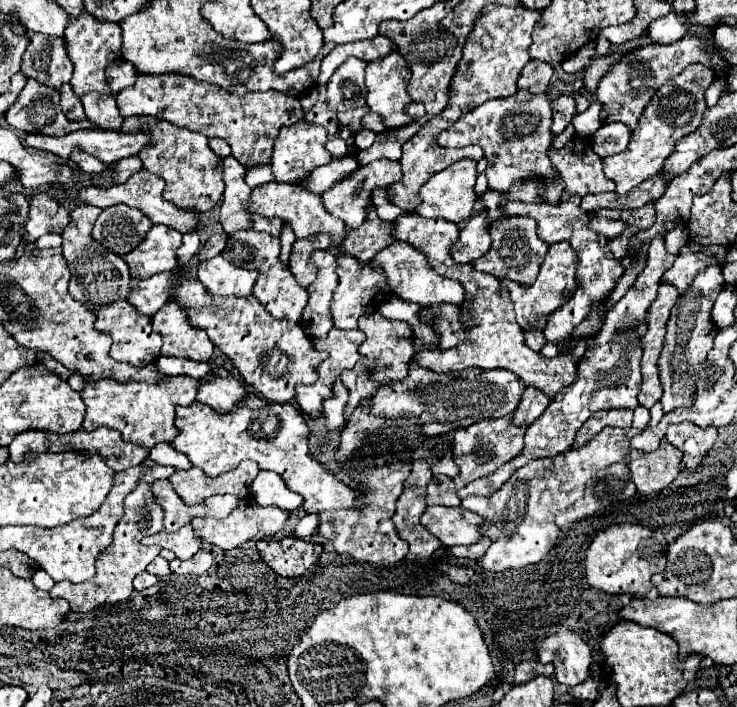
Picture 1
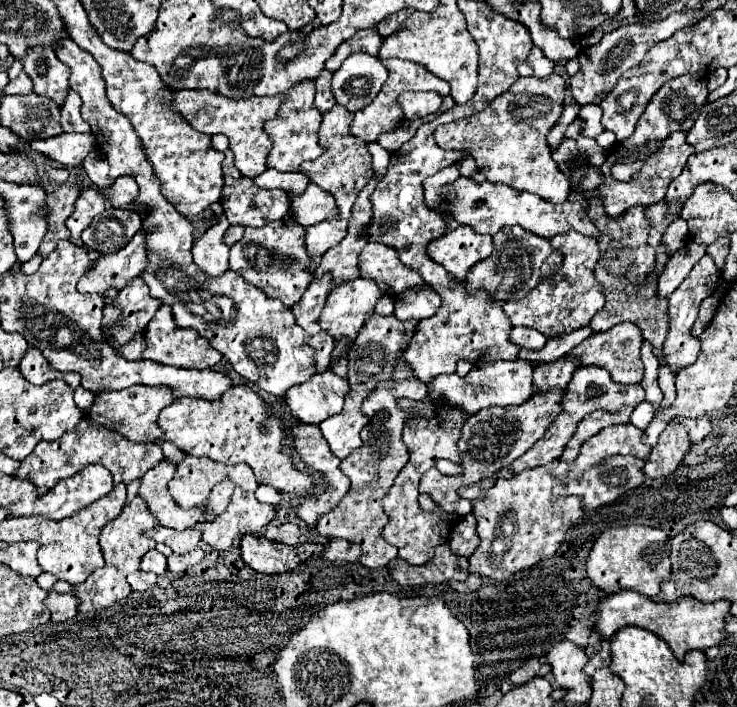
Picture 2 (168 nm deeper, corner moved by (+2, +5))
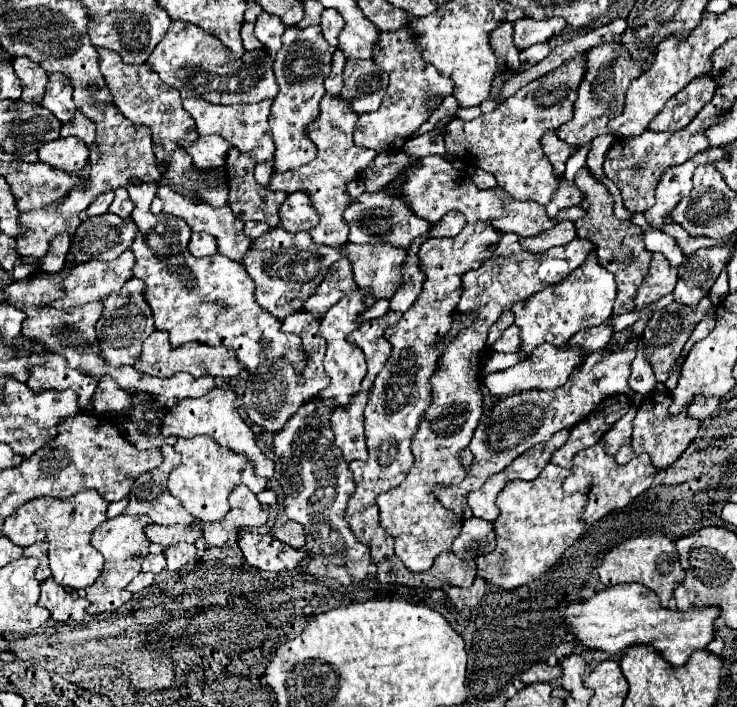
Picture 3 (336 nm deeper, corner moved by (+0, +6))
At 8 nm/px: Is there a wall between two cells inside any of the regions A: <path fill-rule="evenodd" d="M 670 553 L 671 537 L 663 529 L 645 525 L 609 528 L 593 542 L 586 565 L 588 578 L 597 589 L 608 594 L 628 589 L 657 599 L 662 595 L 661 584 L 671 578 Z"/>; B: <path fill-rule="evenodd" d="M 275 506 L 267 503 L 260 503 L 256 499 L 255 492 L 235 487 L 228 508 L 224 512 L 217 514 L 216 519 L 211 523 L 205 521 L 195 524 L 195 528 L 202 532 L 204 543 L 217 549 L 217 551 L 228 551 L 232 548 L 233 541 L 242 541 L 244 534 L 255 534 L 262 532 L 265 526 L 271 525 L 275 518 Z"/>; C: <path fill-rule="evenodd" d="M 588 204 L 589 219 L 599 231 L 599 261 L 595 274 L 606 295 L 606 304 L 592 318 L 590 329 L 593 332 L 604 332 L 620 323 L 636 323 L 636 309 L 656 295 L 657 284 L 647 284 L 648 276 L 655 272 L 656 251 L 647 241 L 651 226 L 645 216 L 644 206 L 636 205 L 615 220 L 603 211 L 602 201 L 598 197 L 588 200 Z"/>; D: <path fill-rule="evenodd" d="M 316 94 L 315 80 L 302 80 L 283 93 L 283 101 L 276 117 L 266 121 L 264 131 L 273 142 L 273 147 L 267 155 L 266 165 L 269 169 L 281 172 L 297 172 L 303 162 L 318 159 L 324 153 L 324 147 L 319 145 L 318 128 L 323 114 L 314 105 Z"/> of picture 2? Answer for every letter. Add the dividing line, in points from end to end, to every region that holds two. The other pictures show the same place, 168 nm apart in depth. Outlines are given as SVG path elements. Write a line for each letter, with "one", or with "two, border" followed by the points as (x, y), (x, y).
A: one
B: one
C: one
D: one

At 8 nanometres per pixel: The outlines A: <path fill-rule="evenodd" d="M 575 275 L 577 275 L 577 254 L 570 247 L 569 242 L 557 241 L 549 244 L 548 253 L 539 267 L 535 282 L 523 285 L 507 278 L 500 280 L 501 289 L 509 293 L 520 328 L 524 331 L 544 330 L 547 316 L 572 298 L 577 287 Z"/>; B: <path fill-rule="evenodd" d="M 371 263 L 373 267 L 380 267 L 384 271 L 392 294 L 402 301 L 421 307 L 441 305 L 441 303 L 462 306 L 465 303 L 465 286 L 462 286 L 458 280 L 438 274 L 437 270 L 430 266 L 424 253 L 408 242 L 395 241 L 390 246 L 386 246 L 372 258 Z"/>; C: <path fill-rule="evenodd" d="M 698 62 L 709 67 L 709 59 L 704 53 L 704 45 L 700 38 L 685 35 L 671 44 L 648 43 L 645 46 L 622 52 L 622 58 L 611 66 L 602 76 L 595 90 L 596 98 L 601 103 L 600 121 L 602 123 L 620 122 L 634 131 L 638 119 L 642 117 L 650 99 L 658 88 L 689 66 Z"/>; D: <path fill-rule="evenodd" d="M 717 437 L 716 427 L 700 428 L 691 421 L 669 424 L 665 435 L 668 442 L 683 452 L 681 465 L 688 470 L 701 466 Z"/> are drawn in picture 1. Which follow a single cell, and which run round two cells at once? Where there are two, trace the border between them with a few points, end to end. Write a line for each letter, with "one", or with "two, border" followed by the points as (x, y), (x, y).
A: one
B: one
C: one
D: one

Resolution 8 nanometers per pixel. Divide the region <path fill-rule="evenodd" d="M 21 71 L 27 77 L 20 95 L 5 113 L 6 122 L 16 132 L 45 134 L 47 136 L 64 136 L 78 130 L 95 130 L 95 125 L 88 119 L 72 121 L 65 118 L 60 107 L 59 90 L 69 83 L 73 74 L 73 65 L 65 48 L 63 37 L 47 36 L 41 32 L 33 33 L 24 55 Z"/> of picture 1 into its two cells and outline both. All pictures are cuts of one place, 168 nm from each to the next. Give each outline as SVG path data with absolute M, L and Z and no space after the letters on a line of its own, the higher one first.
M41 32L33 33L22 55L21 71L27 78L34 78L57 91L62 85L69 83L73 65L63 37L47 36Z
M27 78L20 95L5 113L6 122L16 132L45 134L47 136L64 136L78 130L95 130L95 125L88 119L72 121L65 118L60 107L60 93L53 87L41 84L34 78Z

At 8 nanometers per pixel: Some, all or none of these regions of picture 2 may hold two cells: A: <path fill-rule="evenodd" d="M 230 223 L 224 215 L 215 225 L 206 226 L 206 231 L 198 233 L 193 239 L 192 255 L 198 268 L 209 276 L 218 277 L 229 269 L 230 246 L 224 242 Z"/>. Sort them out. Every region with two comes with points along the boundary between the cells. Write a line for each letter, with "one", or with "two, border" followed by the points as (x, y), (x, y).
A: one

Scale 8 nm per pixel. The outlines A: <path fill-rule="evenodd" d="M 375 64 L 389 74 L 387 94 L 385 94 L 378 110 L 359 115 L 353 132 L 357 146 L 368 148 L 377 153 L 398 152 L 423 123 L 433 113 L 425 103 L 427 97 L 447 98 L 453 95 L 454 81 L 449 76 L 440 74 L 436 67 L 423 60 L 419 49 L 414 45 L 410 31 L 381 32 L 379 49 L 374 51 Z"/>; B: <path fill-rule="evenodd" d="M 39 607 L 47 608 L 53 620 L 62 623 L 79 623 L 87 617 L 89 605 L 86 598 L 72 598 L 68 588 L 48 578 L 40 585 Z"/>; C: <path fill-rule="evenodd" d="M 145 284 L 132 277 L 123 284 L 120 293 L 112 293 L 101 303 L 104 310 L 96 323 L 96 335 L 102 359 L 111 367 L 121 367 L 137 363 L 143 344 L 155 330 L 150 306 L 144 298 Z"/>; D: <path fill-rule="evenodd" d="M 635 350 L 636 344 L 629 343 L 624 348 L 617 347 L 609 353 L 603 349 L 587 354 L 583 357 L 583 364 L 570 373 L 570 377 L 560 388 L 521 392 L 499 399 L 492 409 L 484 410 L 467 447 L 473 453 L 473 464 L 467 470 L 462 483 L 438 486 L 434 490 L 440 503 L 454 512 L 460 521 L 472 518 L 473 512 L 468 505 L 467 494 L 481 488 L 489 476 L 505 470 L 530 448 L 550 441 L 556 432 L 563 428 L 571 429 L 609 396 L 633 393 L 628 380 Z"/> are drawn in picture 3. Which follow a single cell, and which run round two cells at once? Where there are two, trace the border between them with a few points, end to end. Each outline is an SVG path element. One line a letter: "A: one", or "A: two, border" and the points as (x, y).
A: one
B: one
C: one
D: one

